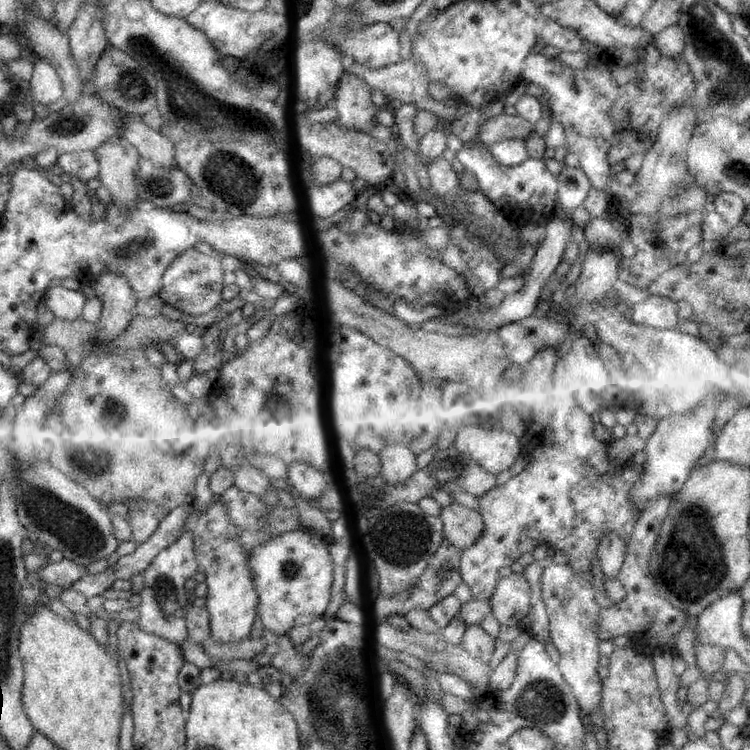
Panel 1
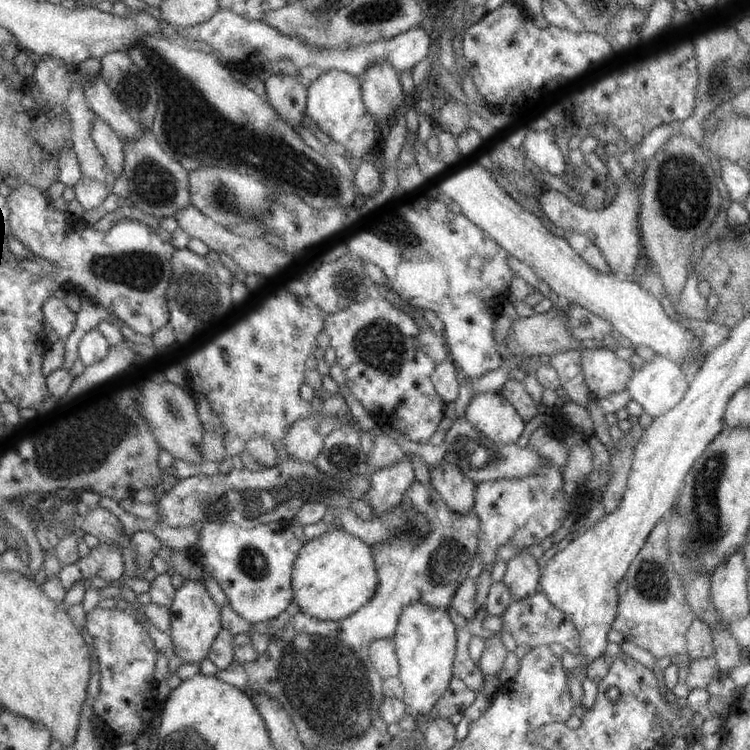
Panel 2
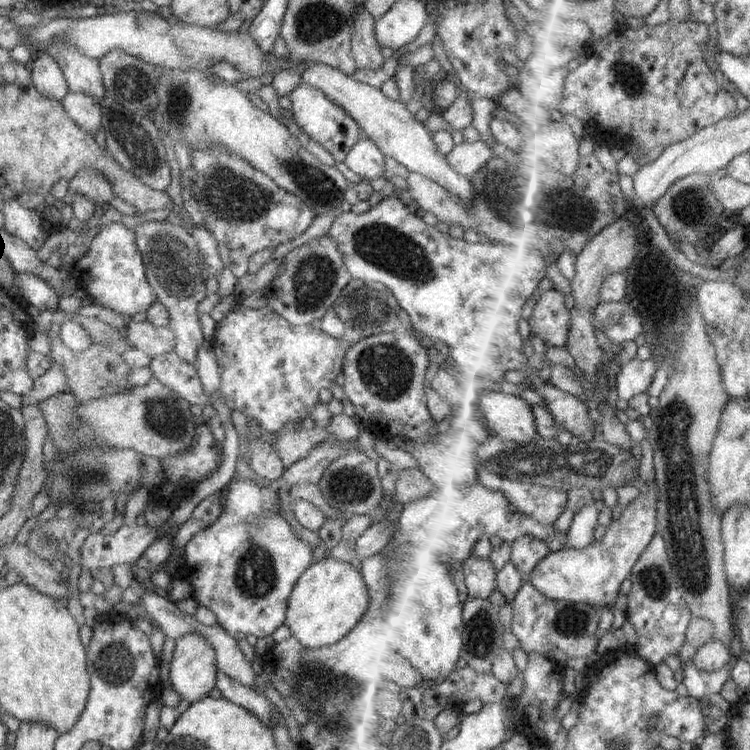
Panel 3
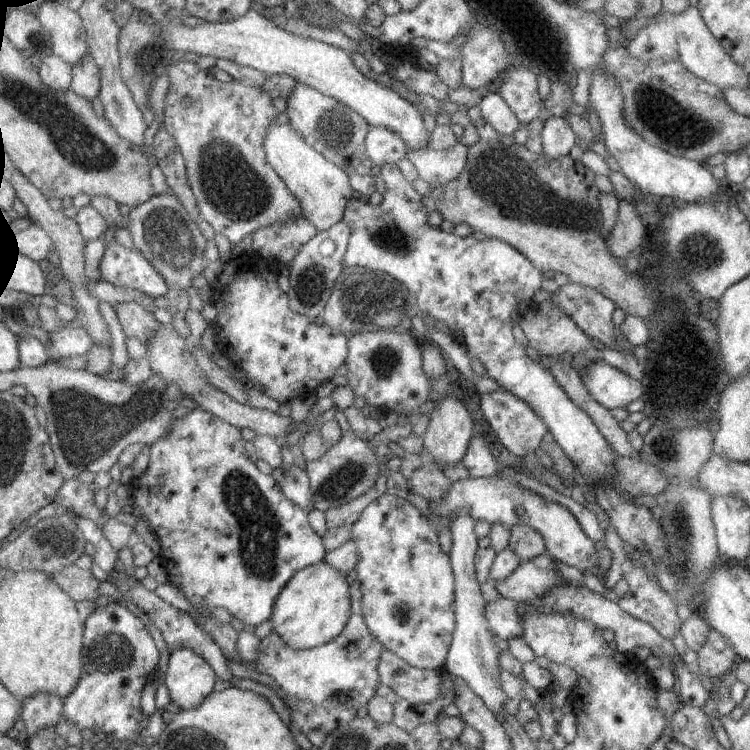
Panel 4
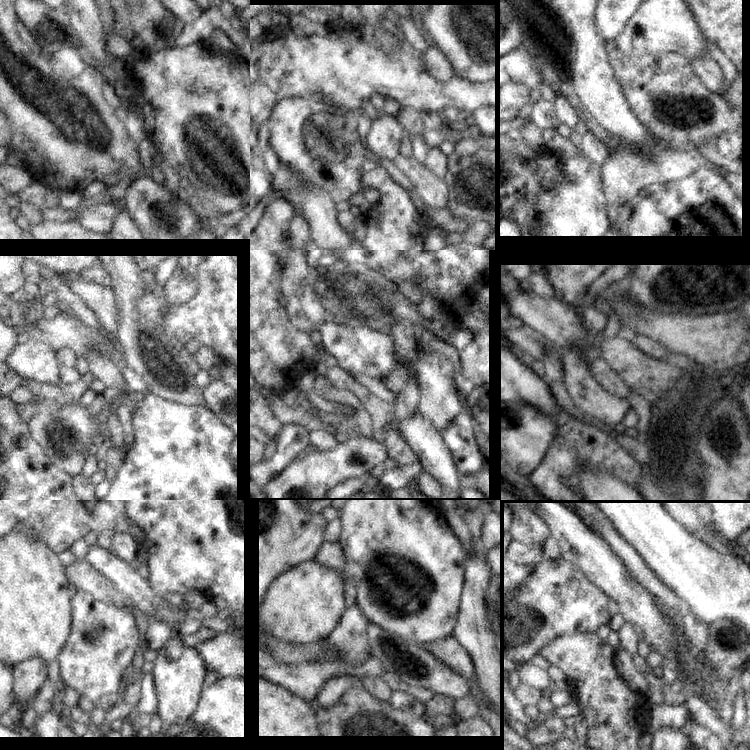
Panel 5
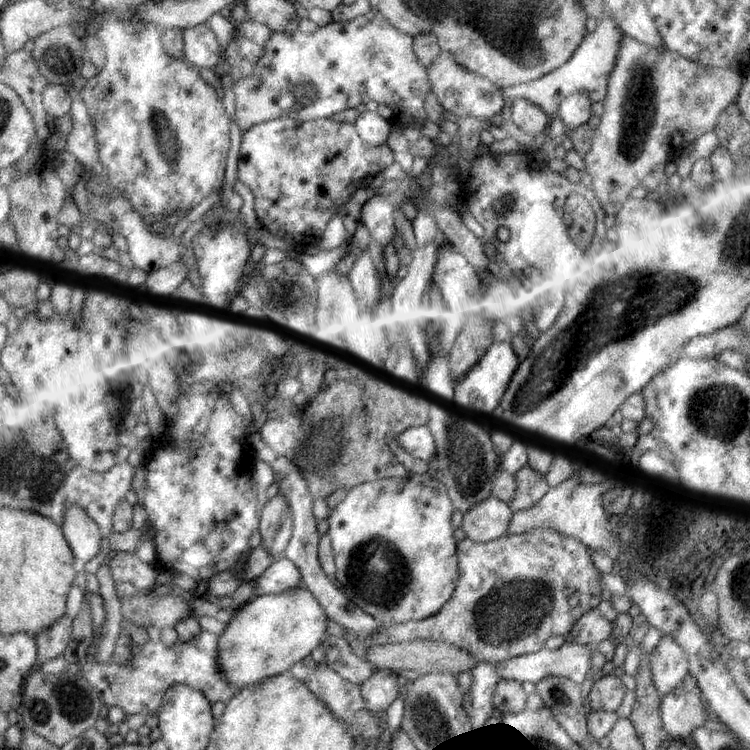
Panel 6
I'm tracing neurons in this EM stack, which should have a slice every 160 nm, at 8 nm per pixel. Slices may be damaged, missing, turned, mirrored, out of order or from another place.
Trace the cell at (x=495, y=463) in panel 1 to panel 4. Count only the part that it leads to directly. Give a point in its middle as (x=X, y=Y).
(x=519, y=430)

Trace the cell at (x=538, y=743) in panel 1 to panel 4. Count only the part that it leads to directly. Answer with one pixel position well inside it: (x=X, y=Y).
(x=614, y=699)

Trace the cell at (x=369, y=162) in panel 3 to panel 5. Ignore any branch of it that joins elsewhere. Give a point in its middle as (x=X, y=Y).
(x=385, y=134)

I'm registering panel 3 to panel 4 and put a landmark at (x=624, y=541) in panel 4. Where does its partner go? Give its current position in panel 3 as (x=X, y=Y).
(x=626, y=534)

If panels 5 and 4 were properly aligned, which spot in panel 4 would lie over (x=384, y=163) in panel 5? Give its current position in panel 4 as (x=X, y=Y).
(x=390, y=158)

